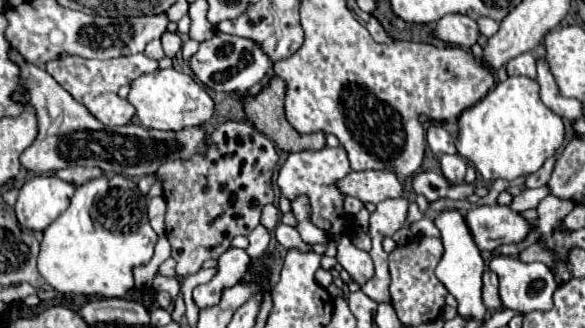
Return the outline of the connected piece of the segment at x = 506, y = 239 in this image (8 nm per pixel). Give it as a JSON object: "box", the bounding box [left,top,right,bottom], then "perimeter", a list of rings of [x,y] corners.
{"box":[465,206,533,252],"perimeter":[[[475,206],[465,218],[481,252],[491,252],[501,244],[519,244],[533,232],[531,224],[509,206]]]}

